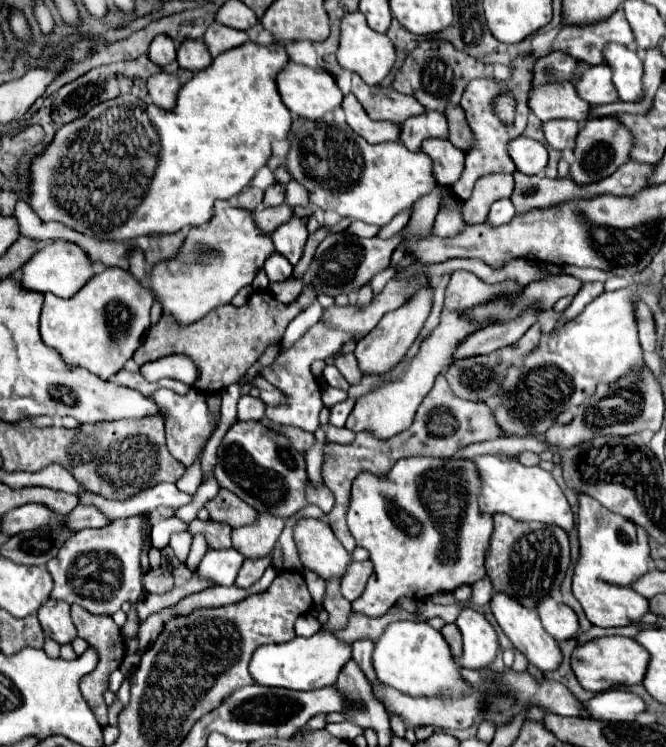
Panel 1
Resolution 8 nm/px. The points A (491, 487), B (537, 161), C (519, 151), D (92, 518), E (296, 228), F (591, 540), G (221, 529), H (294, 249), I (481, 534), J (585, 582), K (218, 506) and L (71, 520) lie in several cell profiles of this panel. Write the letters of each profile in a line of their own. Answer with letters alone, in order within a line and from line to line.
A
B C
D L
E H
F J
G
I
K

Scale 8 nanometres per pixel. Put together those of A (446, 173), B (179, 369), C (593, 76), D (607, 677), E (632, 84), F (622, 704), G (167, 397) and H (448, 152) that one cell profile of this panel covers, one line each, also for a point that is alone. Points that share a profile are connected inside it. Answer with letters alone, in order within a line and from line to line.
A H
B
C
D
E
F
G

